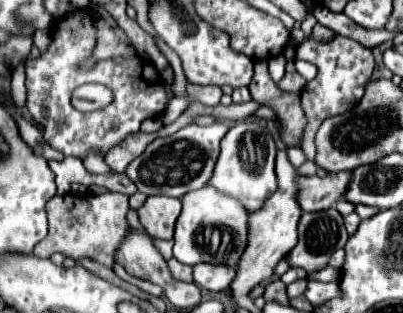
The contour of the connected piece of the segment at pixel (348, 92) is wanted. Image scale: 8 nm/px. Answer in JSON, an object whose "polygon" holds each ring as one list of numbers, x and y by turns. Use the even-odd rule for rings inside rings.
{"polygon":[[334,35,330,41,308,39,306,43,302,43,298,47,296,57,310,61,318,67,316,77,312,81,308,81,308,85,302,89,302,109,308,119,308,125,304,129,304,139,302,139,302,151,306,153,308,159,314,159,314,155,316,155,314,137,316,137,318,125,322,125,322,121,326,117,336,117,336,115,350,111,362,99,376,62,370,48,366,48,348,37,342,37,342,35]]}

